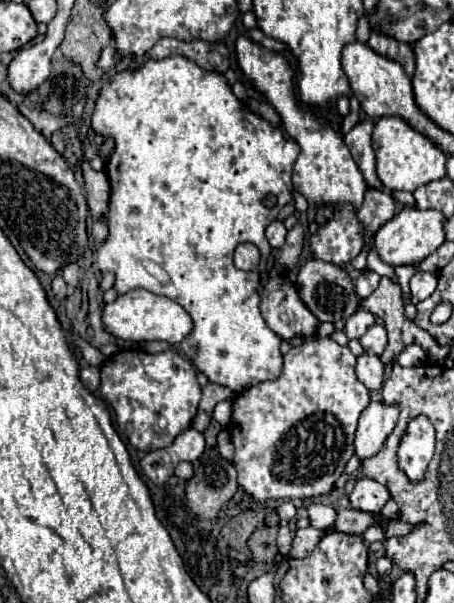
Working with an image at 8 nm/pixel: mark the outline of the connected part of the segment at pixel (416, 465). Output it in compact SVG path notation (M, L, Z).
M426 417L410 421L406 435L398 447L398 463L410 481L418 483L424 479L424 471L434 455L434 427Z

